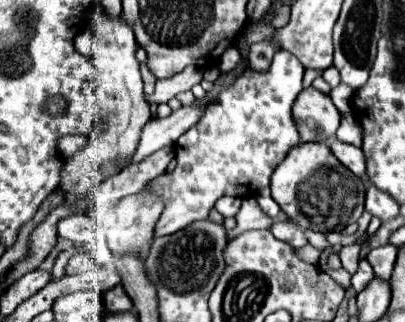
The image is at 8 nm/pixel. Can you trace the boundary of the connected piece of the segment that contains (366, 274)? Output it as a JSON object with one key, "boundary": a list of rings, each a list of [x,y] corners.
{"boundary":[[[361,260],[361,262],[359,262],[359,270],[353,274],[351,284],[353,284],[353,288],[355,288],[357,292],[361,292],[371,280],[373,280],[373,270],[371,270],[371,266],[369,266],[367,260]]]}

